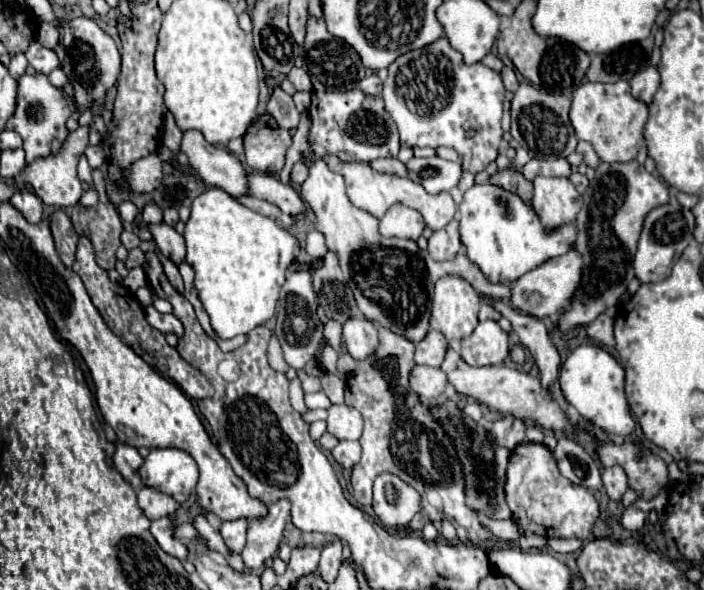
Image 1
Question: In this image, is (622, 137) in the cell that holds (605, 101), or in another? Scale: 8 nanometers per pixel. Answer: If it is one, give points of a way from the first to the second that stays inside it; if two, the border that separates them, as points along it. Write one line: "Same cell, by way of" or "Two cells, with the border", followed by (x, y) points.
Same cell, by way of (617, 139)

